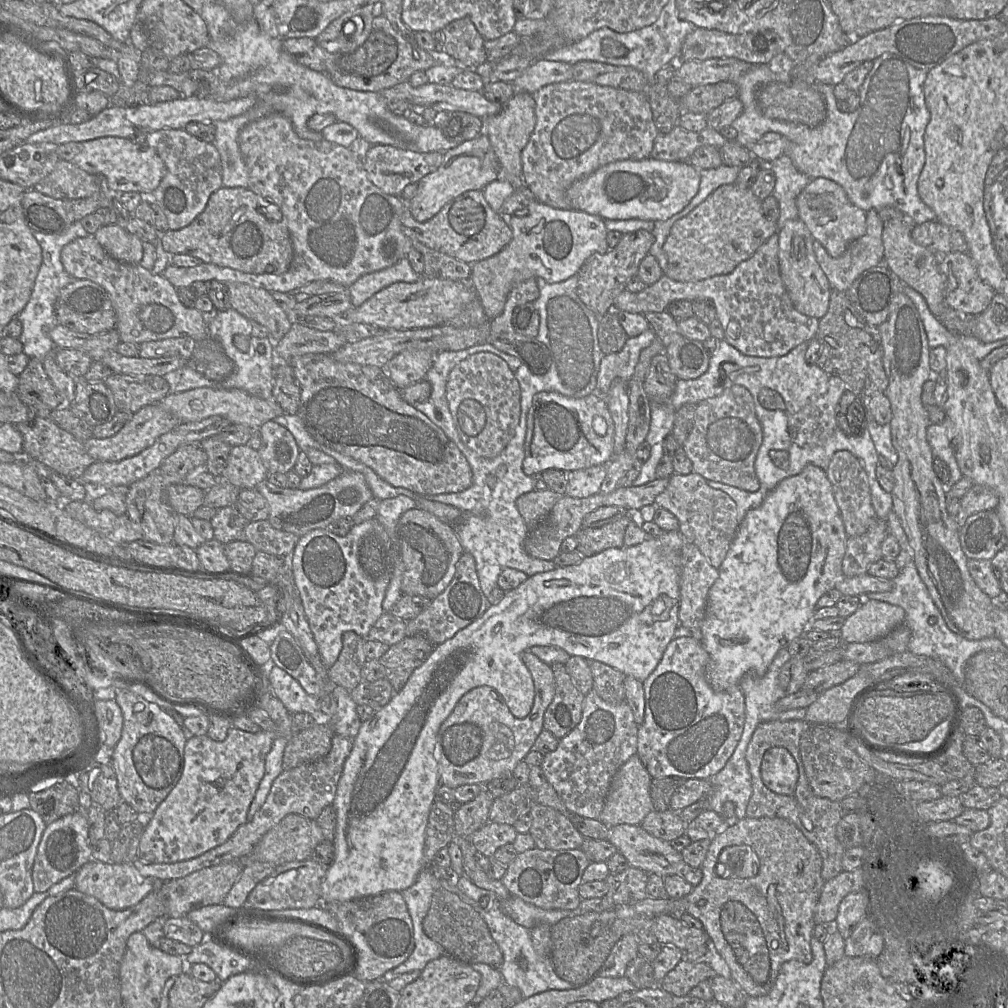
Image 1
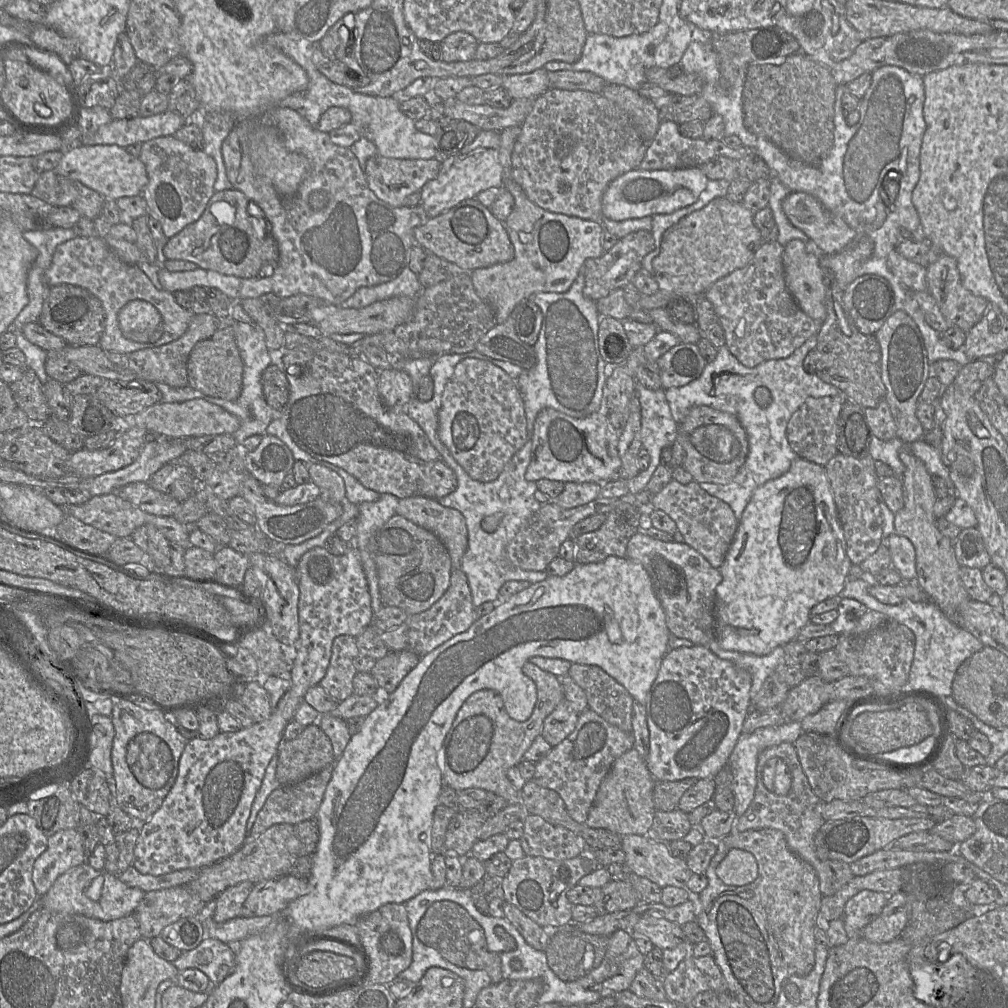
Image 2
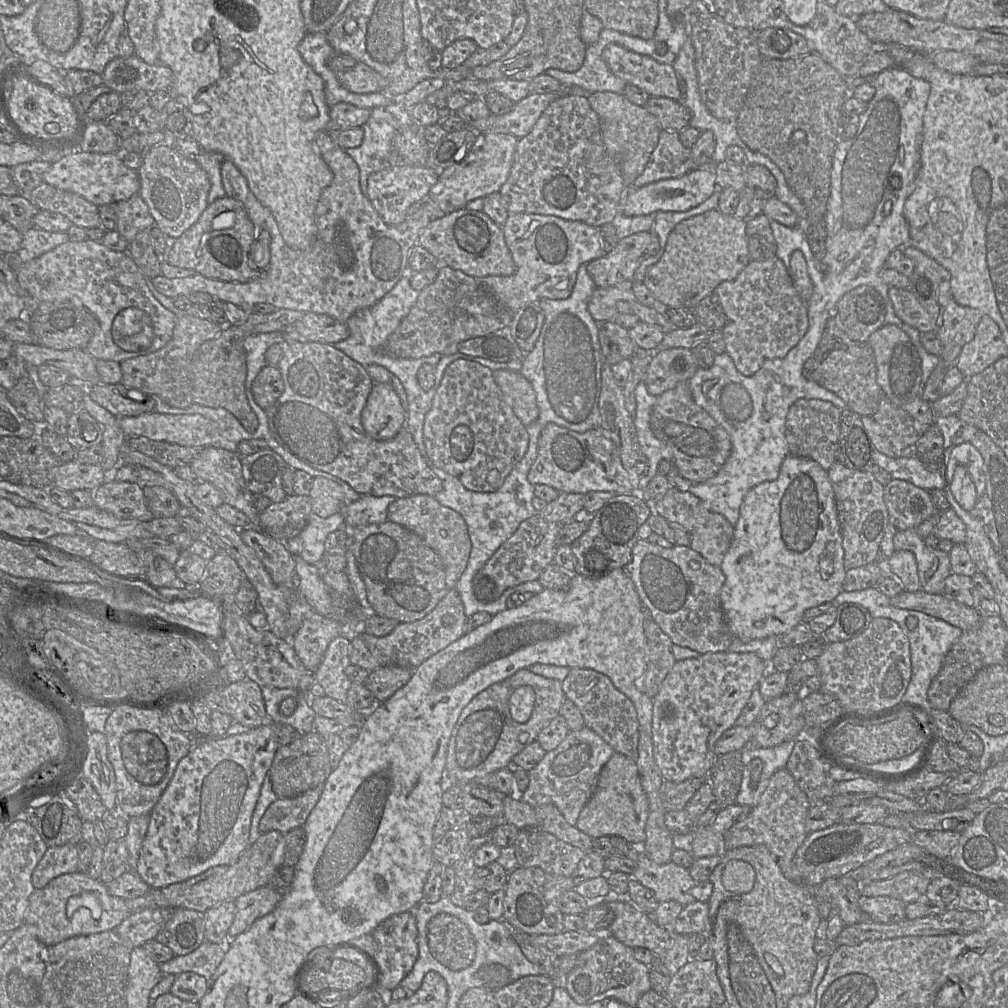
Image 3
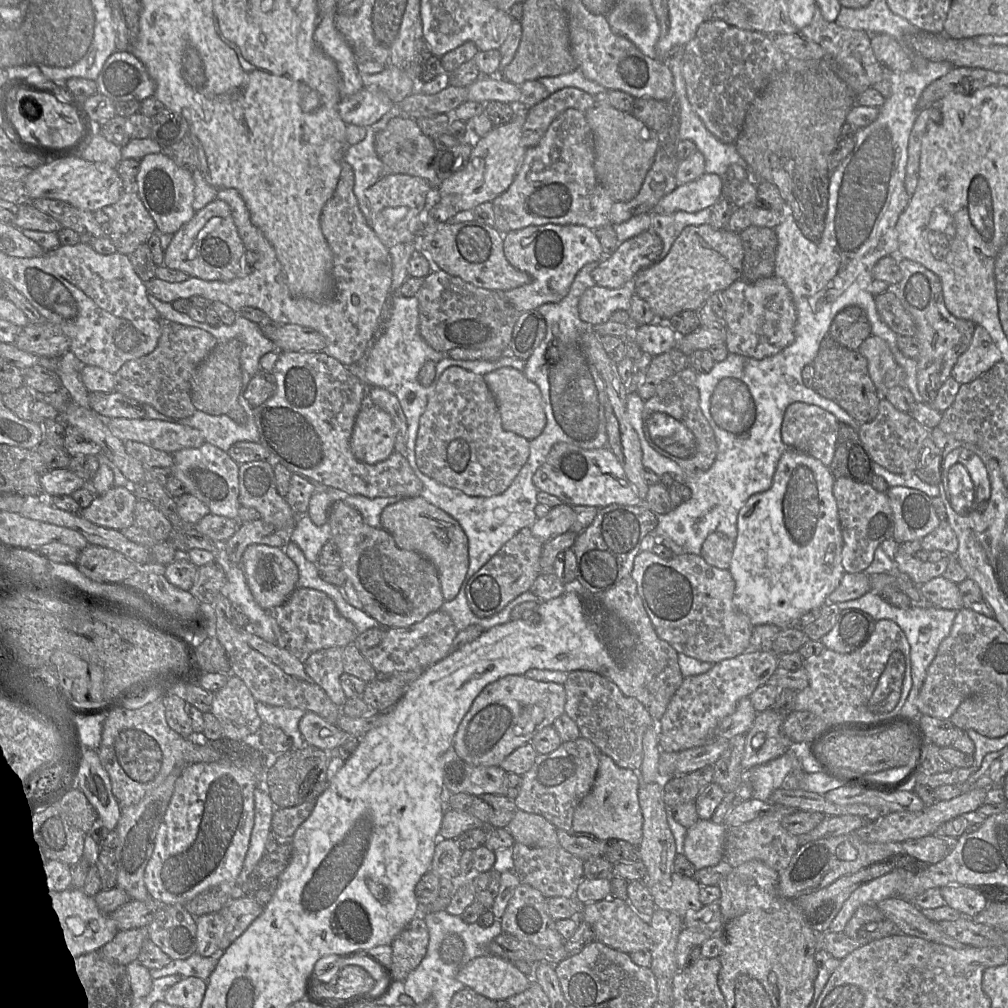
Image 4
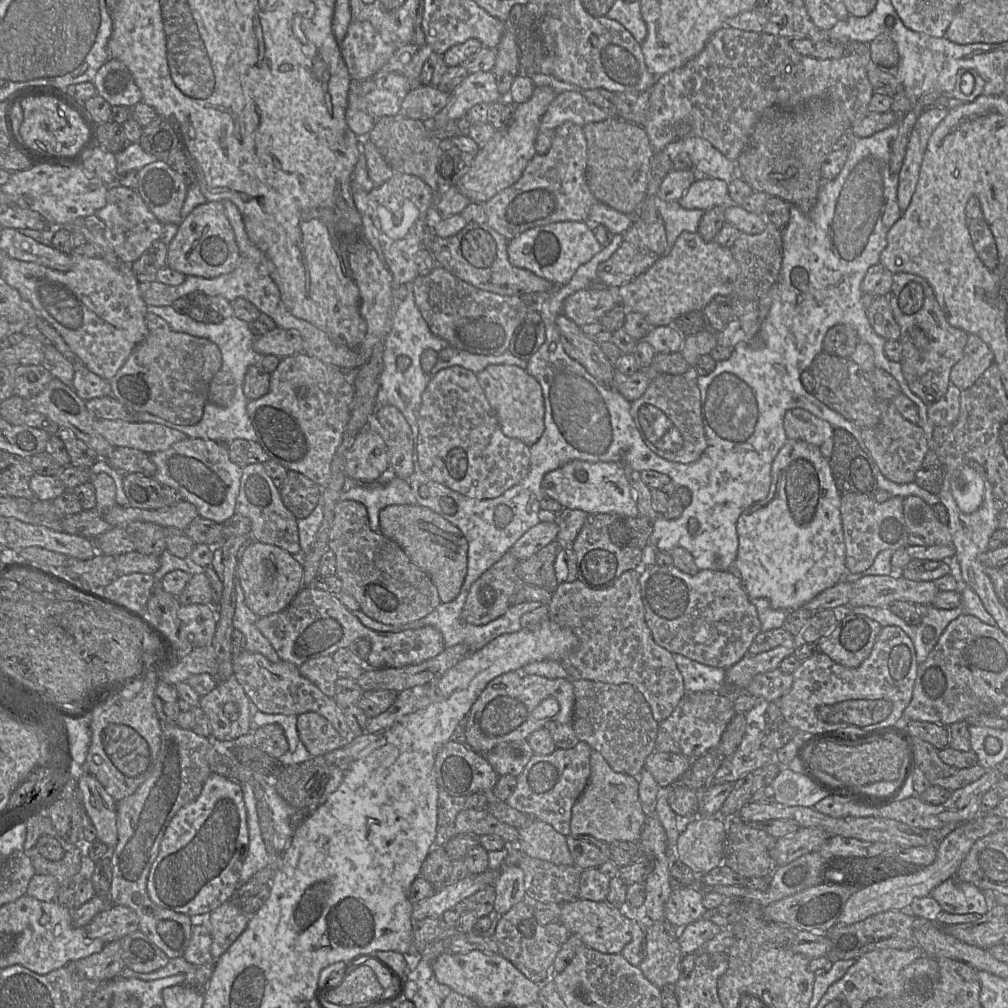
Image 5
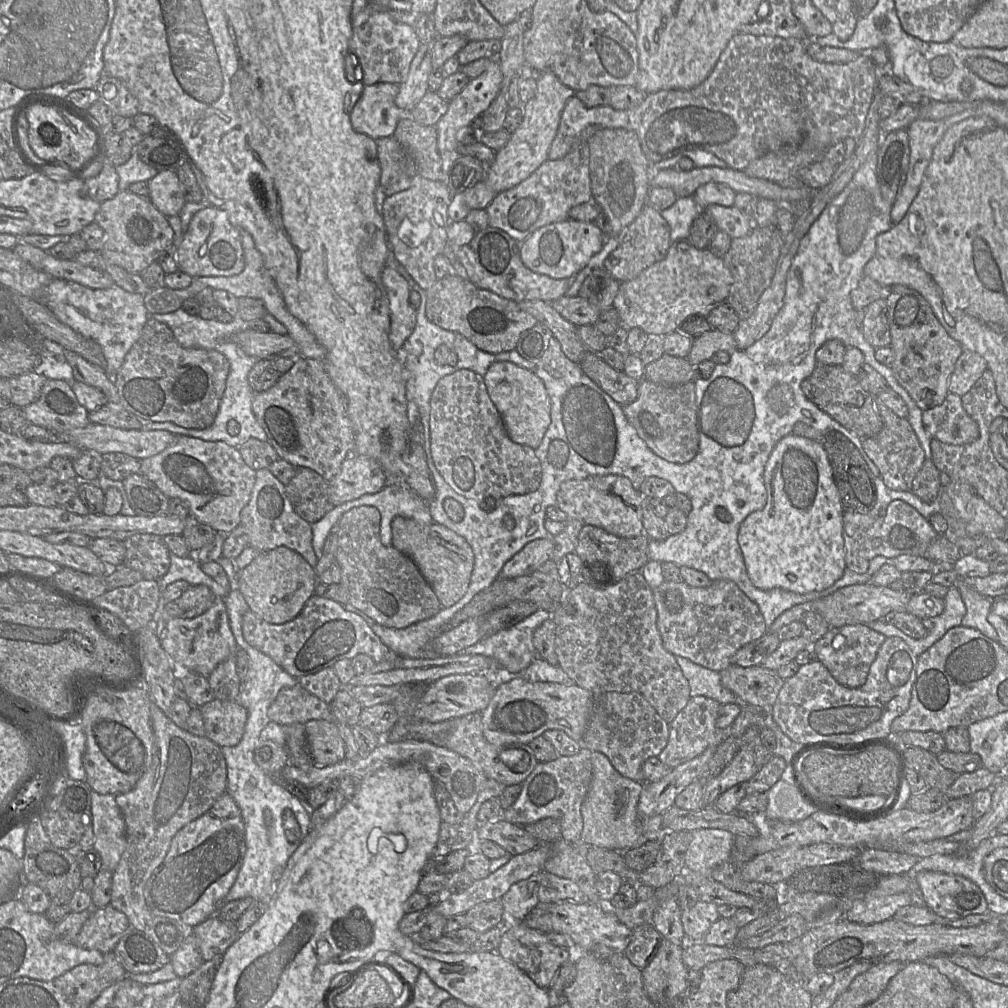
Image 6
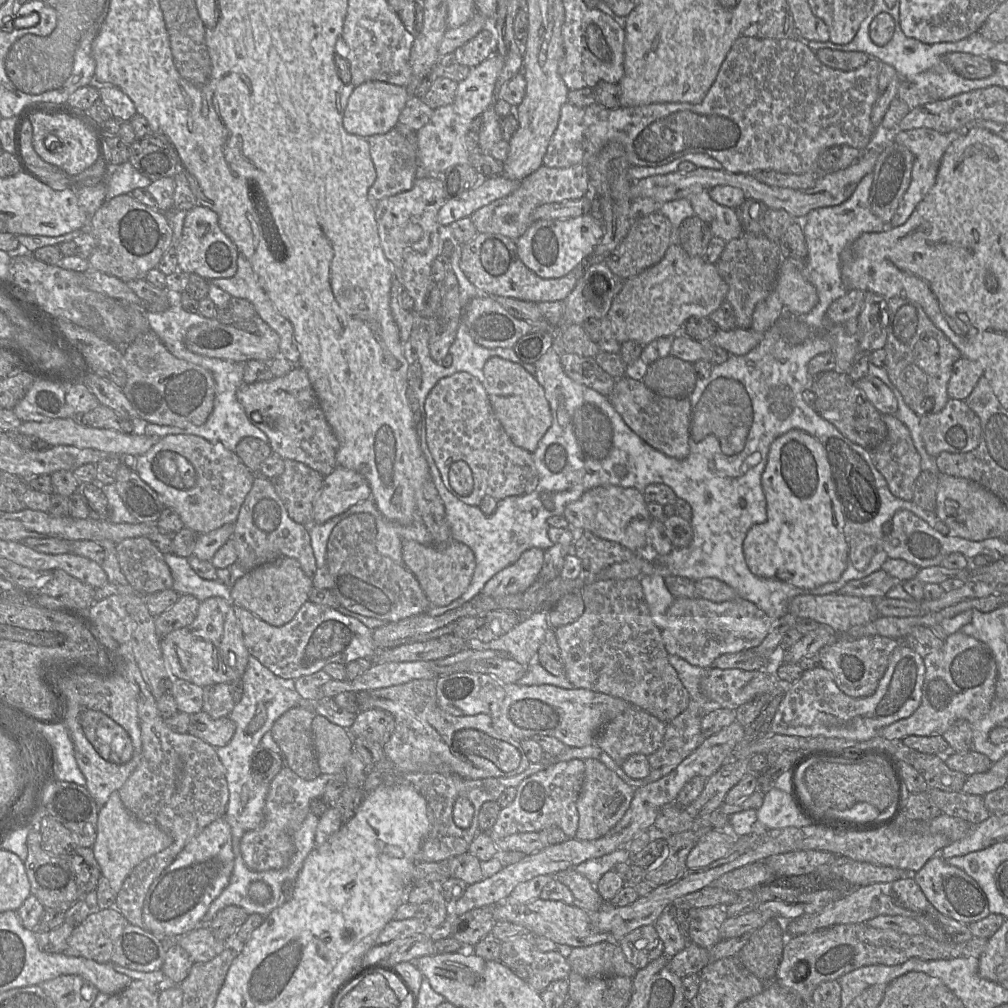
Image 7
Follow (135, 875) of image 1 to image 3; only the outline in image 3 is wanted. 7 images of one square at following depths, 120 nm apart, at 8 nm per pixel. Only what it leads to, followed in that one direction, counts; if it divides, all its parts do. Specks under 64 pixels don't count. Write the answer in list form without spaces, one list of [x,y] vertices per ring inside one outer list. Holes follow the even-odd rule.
[[[76,871],[52,879],[42,889],[35,889],[28,899],[24,923],[32,928],[41,943],[51,946],[74,936],[113,930],[130,914],[125,899],[112,896],[99,879]]]

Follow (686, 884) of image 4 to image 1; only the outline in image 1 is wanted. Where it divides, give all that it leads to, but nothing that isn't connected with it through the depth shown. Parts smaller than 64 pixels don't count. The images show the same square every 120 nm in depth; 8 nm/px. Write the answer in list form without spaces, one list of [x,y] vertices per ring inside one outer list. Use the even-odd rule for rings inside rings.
[[[641,825],[608,827],[607,840],[627,859],[630,866],[661,877],[679,874],[686,864],[669,842],[650,835]]]

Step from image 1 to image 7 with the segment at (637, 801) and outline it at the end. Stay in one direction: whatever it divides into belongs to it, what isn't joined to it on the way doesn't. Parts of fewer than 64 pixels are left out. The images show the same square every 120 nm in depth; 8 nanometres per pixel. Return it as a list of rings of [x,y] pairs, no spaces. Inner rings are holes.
[[[586,759],[585,776],[576,803],[579,824],[574,838],[595,840],[605,835],[626,813],[635,795],[635,789],[615,772],[596,759]]]

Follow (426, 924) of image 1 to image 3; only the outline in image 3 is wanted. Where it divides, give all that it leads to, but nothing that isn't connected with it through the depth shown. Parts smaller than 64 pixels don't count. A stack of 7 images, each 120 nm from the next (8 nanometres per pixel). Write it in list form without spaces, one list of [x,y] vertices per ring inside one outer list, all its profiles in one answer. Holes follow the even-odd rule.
[[[448,913],[430,916],[426,934],[432,956],[449,969],[465,969],[474,961],[475,939],[456,916]]]

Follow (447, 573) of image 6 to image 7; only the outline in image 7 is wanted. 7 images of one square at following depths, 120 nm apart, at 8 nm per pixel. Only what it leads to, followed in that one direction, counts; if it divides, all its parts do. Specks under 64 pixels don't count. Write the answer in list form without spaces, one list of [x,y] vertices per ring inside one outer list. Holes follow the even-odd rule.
[[[402,540],[403,564],[418,580],[431,606],[445,606],[460,597],[471,582],[475,557],[465,544],[451,540],[448,544],[423,545],[414,540]]]

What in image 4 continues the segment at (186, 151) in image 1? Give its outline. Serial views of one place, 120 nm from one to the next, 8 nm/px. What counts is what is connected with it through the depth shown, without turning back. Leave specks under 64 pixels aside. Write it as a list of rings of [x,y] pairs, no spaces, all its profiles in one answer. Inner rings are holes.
[[[163,152],[146,155],[140,161],[133,189],[155,221],[157,230],[163,234],[174,235],[195,215],[193,209],[195,183],[192,172],[178,167]]]

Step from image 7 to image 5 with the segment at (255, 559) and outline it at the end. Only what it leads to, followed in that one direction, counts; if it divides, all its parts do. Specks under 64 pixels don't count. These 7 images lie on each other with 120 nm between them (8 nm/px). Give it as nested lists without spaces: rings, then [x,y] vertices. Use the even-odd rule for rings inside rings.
[[[262,463],[251,464],[243,467],[242,470],[235,513],[250,519],[250,534],[253,540],[278,546],[298,558],[301,548],[297,518],[284,506],[279,489],[267,474],[264,465]]]

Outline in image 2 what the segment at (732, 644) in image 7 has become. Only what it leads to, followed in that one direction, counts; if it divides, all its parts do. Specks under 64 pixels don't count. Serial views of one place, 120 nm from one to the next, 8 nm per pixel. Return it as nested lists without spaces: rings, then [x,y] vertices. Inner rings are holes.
[[[640,531],[629,539],[626,551],[627,558],[640,563],[648,573],[654,593],[664,610],[670,633],[677,638],[687,639],[694,645],[707,646],[715,640],[715,594],[717,585],[722,581],[719,569],[712,567],[698,551],[684,542],[663,542]]]

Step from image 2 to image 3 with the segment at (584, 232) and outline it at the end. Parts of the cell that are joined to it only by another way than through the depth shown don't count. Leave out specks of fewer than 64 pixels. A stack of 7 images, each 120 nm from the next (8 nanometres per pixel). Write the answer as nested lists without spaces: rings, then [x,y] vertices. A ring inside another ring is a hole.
[[[529,213],[509,214],[503,226],[504,238],[517,270],[510,276],[486,276],[476,279],[512,313],[542,299],[568,298],[576,283],[582,264],[602,257],[606,252],[599,228],[578,220],[553,215]]]

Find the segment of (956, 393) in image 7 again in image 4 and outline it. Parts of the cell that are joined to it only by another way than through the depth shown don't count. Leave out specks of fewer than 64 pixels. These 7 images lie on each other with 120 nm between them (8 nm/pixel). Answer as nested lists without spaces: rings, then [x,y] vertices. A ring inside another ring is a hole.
[[[976,326],[967,350],[958,358],[951,376],[961,385],[967,384],[986,373],[1002,360],[999,348],[985,328]]]

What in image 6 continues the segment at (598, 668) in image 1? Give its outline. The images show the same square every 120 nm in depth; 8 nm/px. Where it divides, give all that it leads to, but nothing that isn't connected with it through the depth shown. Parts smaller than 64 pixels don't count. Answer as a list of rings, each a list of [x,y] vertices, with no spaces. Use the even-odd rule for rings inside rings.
[[[609,691],[593,694],[589,719],[579,748],[602,753],[621,776],[644,782],[641,764],[651,756],[657,757],[666,745],[667,724],[636,692]]]

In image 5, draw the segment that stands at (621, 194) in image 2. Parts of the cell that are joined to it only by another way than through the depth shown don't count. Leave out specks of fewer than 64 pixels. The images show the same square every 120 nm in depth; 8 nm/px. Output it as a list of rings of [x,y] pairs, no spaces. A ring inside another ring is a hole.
[[[697,178],[678,203],[685,209],[704,211],[726,206],[730,203],[729,183],[719,178]]]

